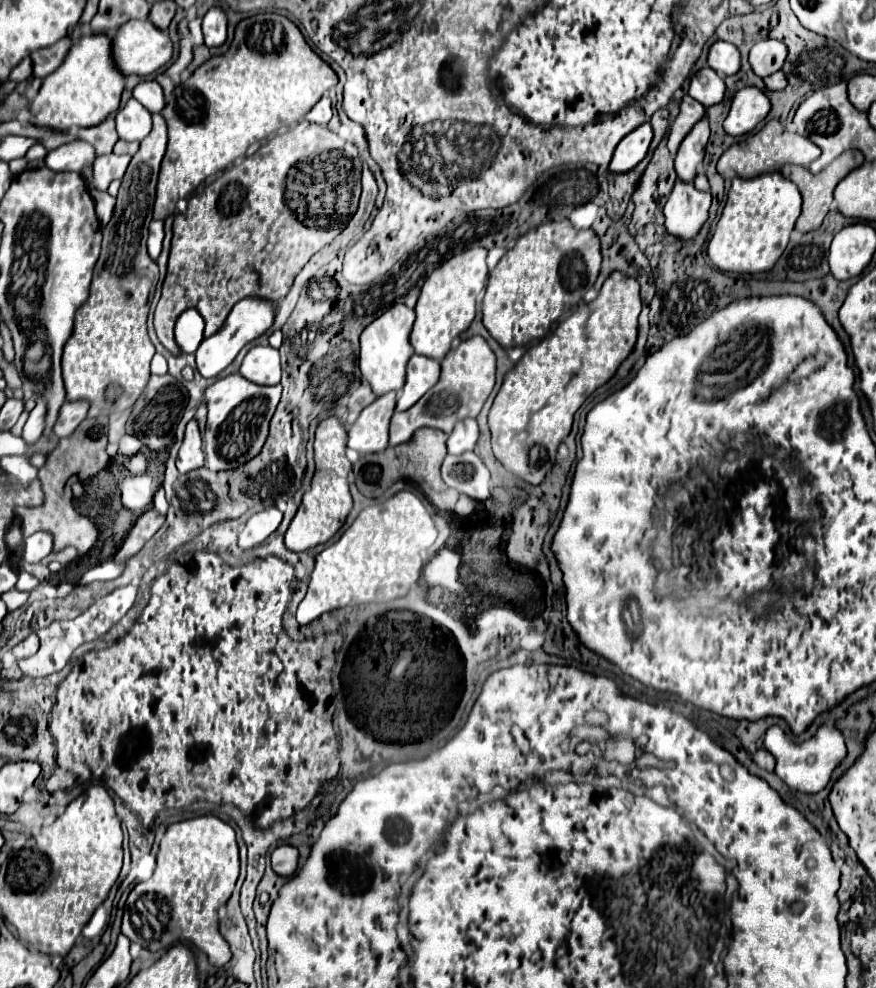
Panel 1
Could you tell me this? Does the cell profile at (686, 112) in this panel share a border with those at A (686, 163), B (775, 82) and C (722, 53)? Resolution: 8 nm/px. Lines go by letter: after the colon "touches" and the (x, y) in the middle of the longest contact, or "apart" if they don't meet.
A: touches (685, 136)
B: apart
C: apart

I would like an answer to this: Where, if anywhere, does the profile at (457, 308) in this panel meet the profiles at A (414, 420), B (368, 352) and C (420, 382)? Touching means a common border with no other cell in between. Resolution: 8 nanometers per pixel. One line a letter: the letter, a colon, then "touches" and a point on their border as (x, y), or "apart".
A: touches (447, 353)
B: touches (411, 333)
C: touches (427, 356)

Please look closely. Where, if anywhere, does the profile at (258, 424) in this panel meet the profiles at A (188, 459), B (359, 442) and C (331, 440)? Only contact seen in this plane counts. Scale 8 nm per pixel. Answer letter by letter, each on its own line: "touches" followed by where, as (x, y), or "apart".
A: touches (203, 451)
B: apart
C: apart

